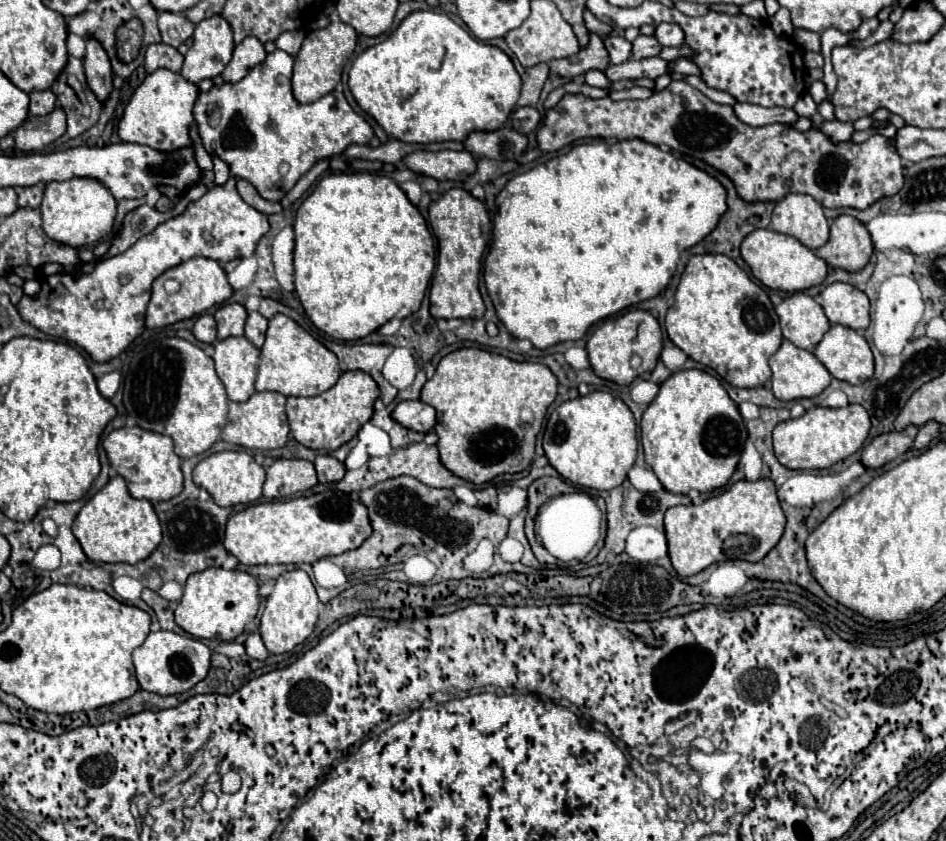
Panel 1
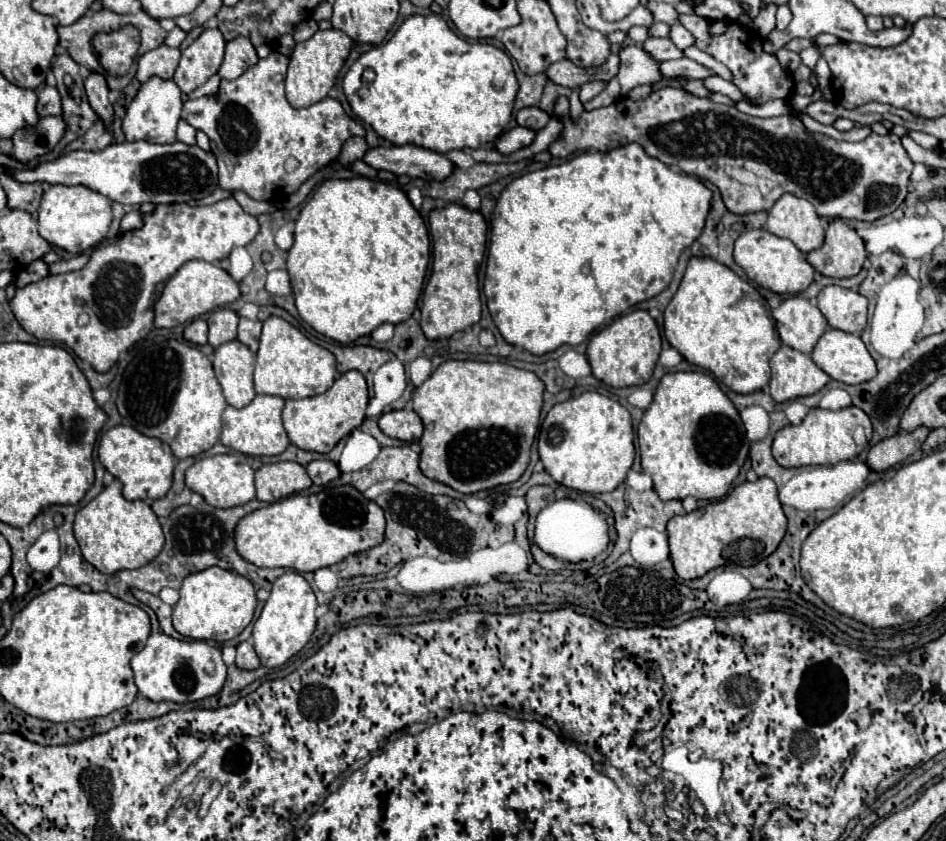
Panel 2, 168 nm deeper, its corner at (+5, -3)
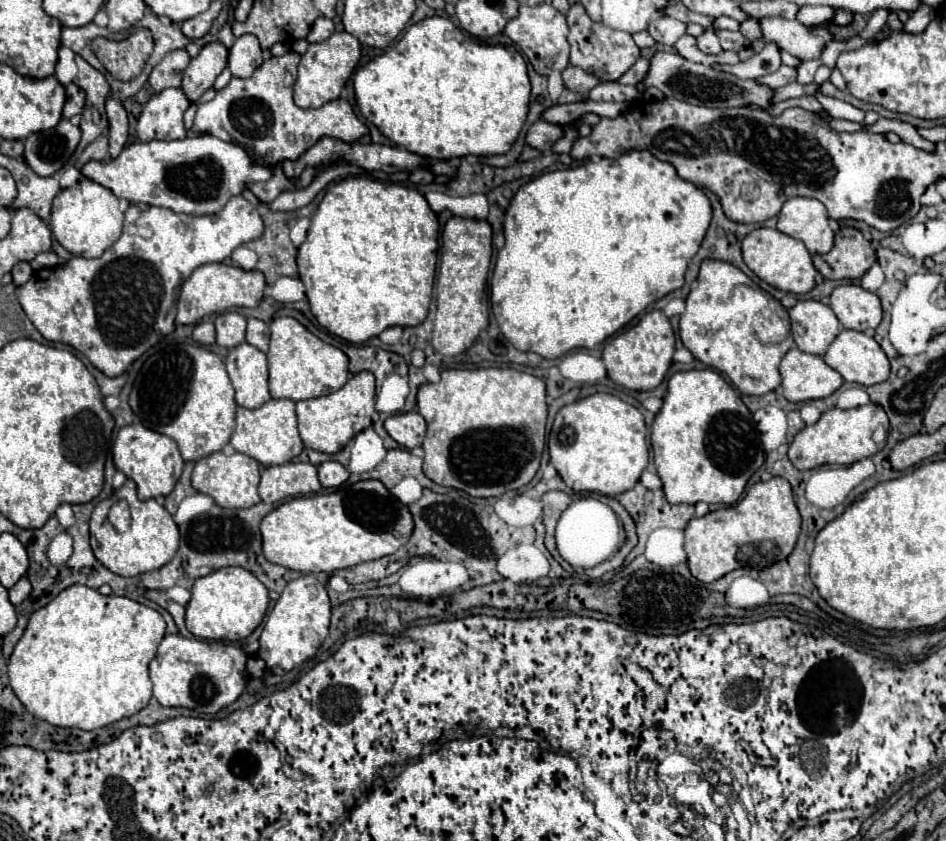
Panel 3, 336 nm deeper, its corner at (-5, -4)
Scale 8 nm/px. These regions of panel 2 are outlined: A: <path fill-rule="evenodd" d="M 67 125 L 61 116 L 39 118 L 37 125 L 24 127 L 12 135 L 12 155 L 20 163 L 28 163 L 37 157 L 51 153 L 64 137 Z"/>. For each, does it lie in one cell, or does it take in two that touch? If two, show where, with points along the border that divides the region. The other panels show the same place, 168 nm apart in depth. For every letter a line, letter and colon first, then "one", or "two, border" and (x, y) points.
A: one

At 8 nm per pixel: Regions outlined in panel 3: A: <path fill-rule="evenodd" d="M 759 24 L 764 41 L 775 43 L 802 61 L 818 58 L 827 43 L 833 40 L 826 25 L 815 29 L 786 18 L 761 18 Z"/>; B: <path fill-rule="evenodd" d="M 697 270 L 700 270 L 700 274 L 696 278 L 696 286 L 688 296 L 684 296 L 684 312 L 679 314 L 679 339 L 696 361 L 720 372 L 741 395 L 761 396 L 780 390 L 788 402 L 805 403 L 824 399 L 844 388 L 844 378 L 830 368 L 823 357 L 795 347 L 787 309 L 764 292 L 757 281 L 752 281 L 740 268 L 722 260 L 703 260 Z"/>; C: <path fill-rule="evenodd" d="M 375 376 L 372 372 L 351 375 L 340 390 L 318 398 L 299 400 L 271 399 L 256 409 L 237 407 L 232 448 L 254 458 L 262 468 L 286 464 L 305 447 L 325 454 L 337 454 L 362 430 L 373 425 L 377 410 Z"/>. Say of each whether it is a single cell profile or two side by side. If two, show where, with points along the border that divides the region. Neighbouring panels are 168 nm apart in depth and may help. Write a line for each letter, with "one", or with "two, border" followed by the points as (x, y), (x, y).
A: one
B: two, border (795, 347), (792, 347), (778, 364), (781, 378), (780, 389)
C: two, border (295, 403), (296, 426), (304, 447)

